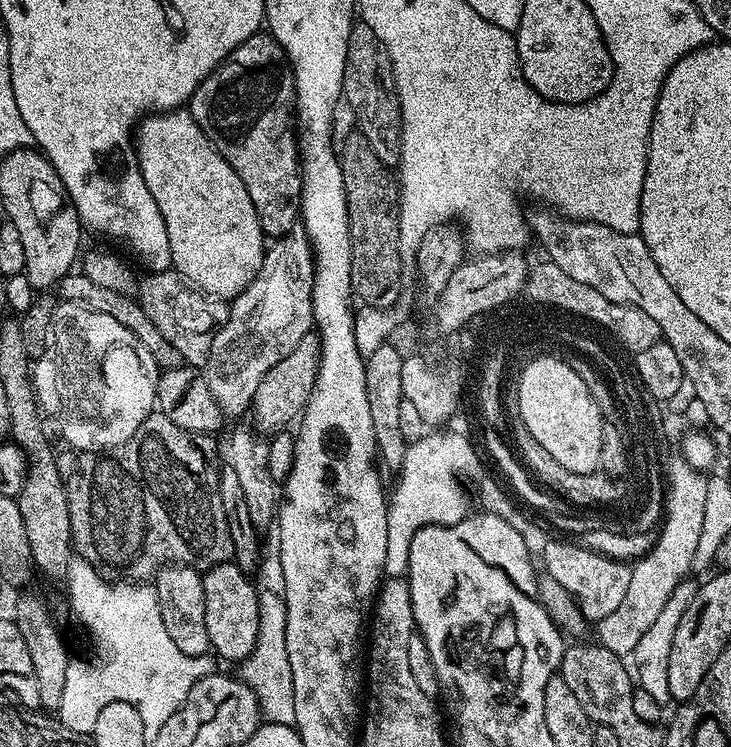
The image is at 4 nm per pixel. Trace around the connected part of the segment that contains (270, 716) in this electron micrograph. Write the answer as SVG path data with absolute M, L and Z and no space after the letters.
M264 589L259 598L259 632L258 642L248 655L241 661L238 671L239 679L256 692L259 699L261 717L271 724L290 726L294 718L294 682L290 671L289 655L286 654L286 606L284 597L279 591Z

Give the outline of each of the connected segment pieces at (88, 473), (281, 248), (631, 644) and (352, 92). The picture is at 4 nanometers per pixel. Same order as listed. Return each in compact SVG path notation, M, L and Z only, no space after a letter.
M162 414L147 416L131 438L107 454L80 452L76 473L67 481L70 526L75 551L85 560L125 572L136 582L148 582L171 562L207 570L229 563L235 554L219 494L220 468L212 461L212 444L207 435L193 435L174 426Z
M293 230L273 239L267 245L264 264L254 282L233 296L228 310L228 321L217 330L210 346L208 363L202 375L208 379L210 394L218 402L225 417L232 418L251 405L258 390L258 382L270 366L282 362L302 338L313 331L312 287L314 266L312 248L303 230Z
M683 458L675 463L674 470L670 470L666 511L654 546L631 565L630 586L626 586L622 602L595 625L598 644L621 658L631 657L642 634L658 621L664 608L673 603L672 595L683 582L684 575L692 572L694 550L698 550L698 538L702 534L702 510L706 506L708 480Z
M362 22L353 23L350 30L350 38L346 46L346 66L344 67L342 100L345 105L348 103L352 107L352 112L356 115L355 127L370 142L370 146L374 150L376 157L380 159L380 163L385 166L391 166L391 164L392 166L399 165L402 114L399 112L400 99L396 93L396 79L392 73L390 54L386 50L386 46L382 46L378 34L374 34L374 30L370 30L370 26L366 26Z

